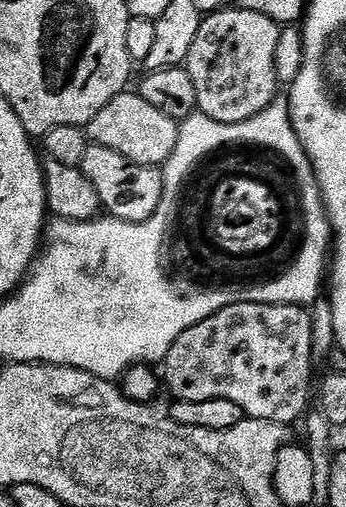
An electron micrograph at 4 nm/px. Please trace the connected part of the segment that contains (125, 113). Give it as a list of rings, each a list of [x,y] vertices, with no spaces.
[[[124,93],[113,97],[97,117],[87,124],[86,133],[88,140],[94,146],[113,149],[113,153],[121,153],[129,161],[146,167],[162,168],[177,149],[179,140],[179,123],[165,117],[165,113],[159,112],[154,105],[149,105],[137,93]]]

